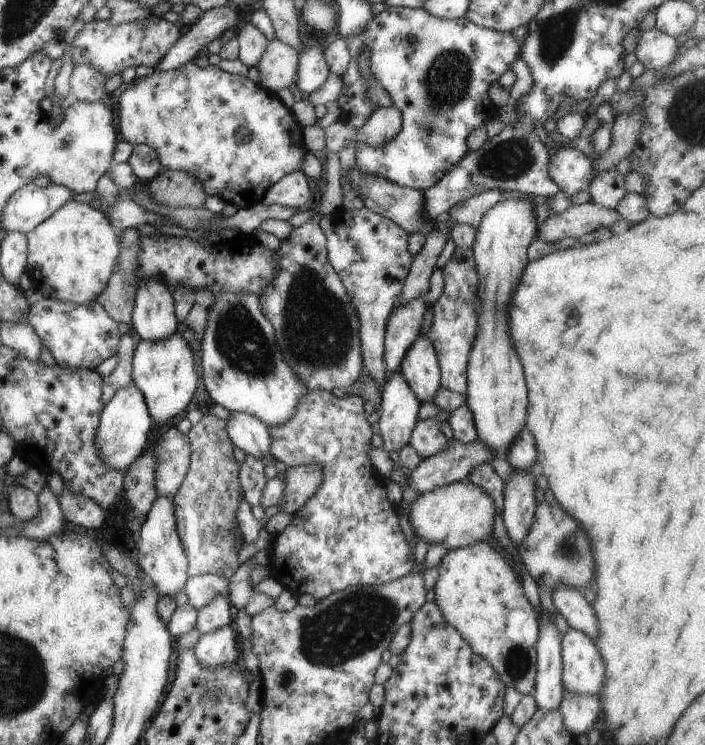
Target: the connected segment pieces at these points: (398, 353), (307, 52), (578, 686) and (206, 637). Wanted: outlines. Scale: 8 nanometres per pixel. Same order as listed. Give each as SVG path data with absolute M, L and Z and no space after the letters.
M418 296L416 300L408 302L400 308L393 308L390 312L384 338L386 381L401 369L406 350L410 348L414 338L420 334L422 318L424 318L427 308L428 302L425 297Z
M317 42L303 46L299 53L298 76L295 83L307 97L326 82L330 76L330 69L324 58L324 49L322 50Z
M571 628L561 642L565 692L598 695L604 686L604 661L596 642L582 630Z
M234 625L222 626L214 632L201 635L194 647L201 666L230 666L239 662L241 644Z

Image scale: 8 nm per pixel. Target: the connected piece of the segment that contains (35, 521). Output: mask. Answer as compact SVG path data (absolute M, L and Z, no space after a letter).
M46 483L46 486L38 492L40 504L38 516L24 522L17 520L16 525L20 528L20 534L34 540L50 540L54 532L64 532L67 519L60 508L58 499Z

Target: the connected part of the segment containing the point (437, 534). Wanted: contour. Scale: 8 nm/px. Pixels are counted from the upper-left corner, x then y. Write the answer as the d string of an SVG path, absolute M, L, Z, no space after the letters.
M467 479L418 495L410 506L408 520L414 528L415 536L420 536L426 544L440 544L452 550L475 542L490 541L495 516L496 507L490 494Z

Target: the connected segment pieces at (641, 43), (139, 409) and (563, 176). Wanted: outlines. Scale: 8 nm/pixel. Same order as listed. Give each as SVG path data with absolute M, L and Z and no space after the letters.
M656 27L641 30L637 41L635 54L640 62L641 69L662 70L681 51L676 43L676 37L660 32Z
M134 382L117 390L100 415L100 426L96 430L96 450L100 460L118 472L126 471L130 462L149 444L149 433L154 427L144 394Z
M562 146L550 156L548 172L552 180L570 198L578 198L579 192L588 189L596 174L594 161L581 151Z

